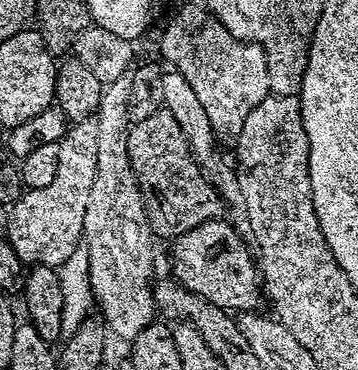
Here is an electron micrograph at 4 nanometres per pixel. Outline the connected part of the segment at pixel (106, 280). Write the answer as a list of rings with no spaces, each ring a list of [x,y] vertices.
[[[130,76],[122,77],[106,86],[101,95],[97,118],[97,175],[93,179],[93,191],[89,191],[89,207],[85,207],[85,227],[82,244],[89,251],[89,279],[95,296],[94,304],[103,312],[103,321],[127,343],[134,342],[139,334],[146,331],[148,325],[156,320],[155,294],[151,281],[151,260],[155,253],[151,250],[153,234],[147,226],[145,203],[139,190],[133,167],[129,163],[129,131],[132,119],[127,113],[129,103]]]

